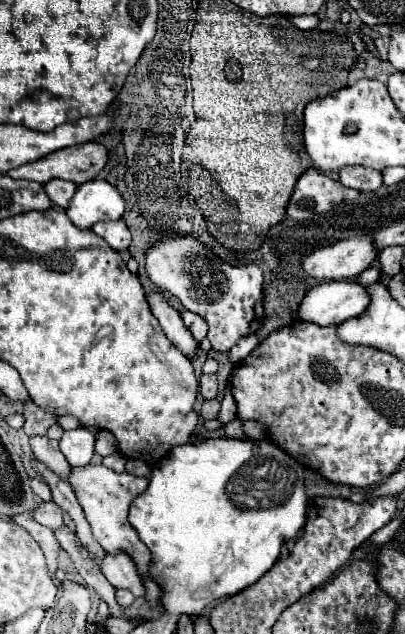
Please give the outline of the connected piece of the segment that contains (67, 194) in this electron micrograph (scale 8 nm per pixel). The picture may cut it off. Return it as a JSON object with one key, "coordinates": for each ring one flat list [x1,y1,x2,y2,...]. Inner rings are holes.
{"coordinates":[[50,180,44,188,46,188,46,194,52,200,52,204,58,208,64,208,64,210,68,208,68,202,72,200,72,196,76,192,76,186,72,182,64,182,64,180]]}

